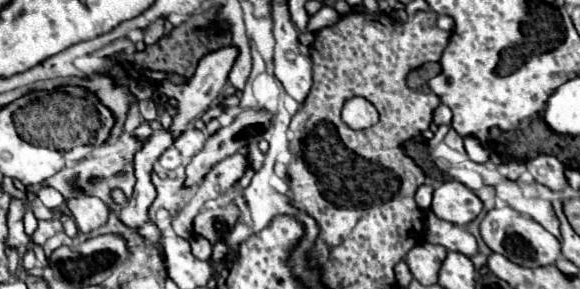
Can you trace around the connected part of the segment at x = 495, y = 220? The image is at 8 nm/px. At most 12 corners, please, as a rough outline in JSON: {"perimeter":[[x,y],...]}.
{"perimeter":[[503,206],[479,224],[483,242],[527,268],[555,264],[559,240]]}

